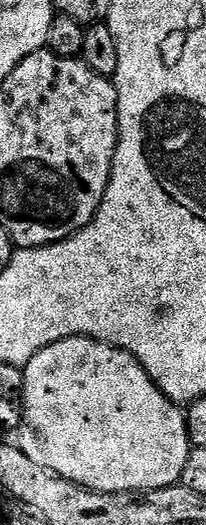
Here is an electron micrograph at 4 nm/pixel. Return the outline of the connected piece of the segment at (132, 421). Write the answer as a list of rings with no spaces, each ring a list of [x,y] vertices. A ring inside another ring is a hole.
[[[75,335],[57,343],[51,343],[41,351],[36,351],[34,357],[23,367],[24,372],[24,419],[18,428],[20,440],[18,446],[30,461],[42,465],[42,469],[61,475],[64,479],[74,481],[78,485],[88,487],[92,491],[149,491],[162,489],[180,482],[182,473],[186,469],[186,457],[190,450],[188,438],[188,421],[185,412],[177,404],[160,392],[156,382],[149,377],[146,369],[128,351],[114,347],[110,343],[103,343],[100,339],[90,339],[86,335]]]

